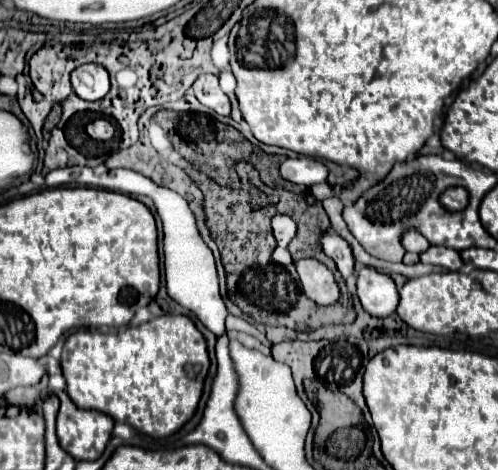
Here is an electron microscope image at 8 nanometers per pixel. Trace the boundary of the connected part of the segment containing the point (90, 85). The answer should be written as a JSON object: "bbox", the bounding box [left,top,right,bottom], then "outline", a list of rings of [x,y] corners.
{"bbox":[71,63,109,101],"outline":[[[95,63],[81,65],[71,73],[71,87],[81,99],[99,101],[109,93],[109,73]]]}

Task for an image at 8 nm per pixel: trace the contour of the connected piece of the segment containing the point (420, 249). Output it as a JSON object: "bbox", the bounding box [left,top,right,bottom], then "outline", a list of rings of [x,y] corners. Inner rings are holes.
{"bbox":[403,231,429,255],"outline":[[[411,231],[411,233],[403,235],[403,247],[407,251],[413,251],[413,253],[421,255],[421,253],[425,253],[429,249],[429,243],[427,243],[427,239],[423,235],[417,235],[415,231]]]}

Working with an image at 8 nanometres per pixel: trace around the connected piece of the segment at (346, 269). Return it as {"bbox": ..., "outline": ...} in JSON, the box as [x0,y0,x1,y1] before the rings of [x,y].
{"bbox":[321,233,353,279],"outline":[[[325,233],[321,237],[321,245],[323,245],[323,251],[337,263],[337,269],[341,273],[343,279],[347,279],[351,273],[353,273],[353,255],[351,255],[351,247],[339,239],[339,237],[333,237],[329,233]]]}

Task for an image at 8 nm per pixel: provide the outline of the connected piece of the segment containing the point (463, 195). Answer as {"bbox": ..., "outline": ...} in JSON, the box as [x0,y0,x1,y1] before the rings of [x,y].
{"bbox":[441,186,469,211],"outline":[[[461,186],[449,187],[441,195],[441,203],[449,211],[461,211],[469,203],[469,193]]]}

